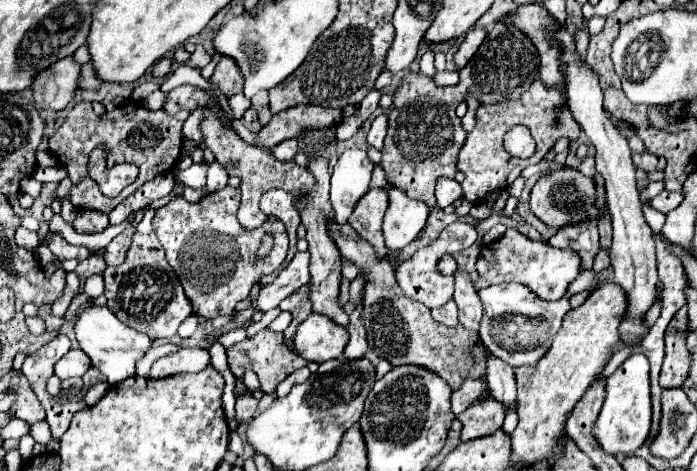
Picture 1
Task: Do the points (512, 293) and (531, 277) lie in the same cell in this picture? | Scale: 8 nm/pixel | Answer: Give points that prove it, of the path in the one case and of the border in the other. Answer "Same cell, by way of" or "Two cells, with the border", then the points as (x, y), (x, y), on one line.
Two cells, with the border (478, 291), (492, 285), (519, 283), (529, 288), (535, 296), (538, 296), (538, 299), (555, 301), (560, 300), (565, 295), (570, 284)

